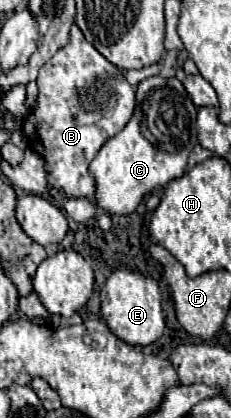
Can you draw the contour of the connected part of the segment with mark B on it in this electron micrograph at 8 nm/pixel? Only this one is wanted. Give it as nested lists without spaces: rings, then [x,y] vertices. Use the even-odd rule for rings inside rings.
[[[77,26],[71,28],[69,46],[59,50],[49,62],[43,64],[37,76],[37,86],[37,108],[23,122],[27,142],[29,132],[35,132],[35,148],[49,166],[47,182],[55,190],[69,198],[85,196],[91,200],[95,194],[95,182],[89,176],[87,166],[101,150],[101,146],[119,134],[129,122],[135,108],[135,88],[125,80],[123,70],[107,62],[93,48],[93,44],[85,40]],[[81,92],[91,92],[91,106],[81,102]]]

